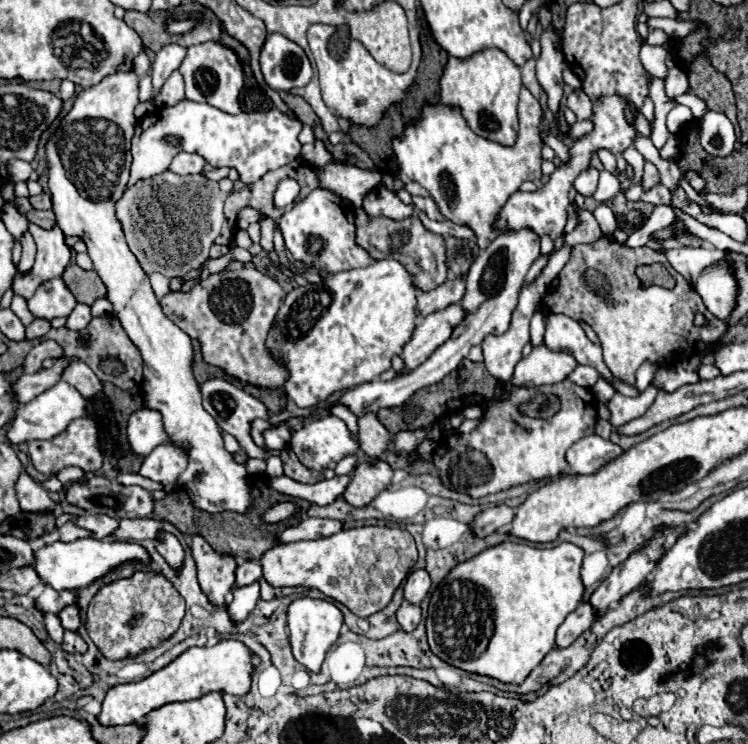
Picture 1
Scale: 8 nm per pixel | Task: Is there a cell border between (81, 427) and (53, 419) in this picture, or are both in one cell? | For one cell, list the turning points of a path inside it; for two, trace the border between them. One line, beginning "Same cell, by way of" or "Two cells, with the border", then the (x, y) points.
Two cells, with the border (25, 445), (34, 440), (51, 440), (54, 436), (64, 432), (72, 420), (84, 417), (87, 414)

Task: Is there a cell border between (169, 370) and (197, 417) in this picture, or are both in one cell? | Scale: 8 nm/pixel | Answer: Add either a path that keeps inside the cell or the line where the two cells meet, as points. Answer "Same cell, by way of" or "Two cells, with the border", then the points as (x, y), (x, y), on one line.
Same cell, by way of (174, 396)

